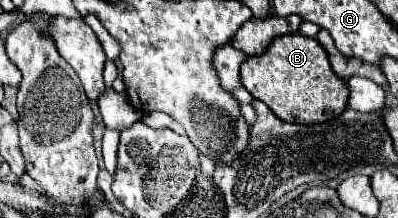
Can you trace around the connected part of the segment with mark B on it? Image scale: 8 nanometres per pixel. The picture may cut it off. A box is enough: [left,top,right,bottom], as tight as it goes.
[241,34,347,124]

